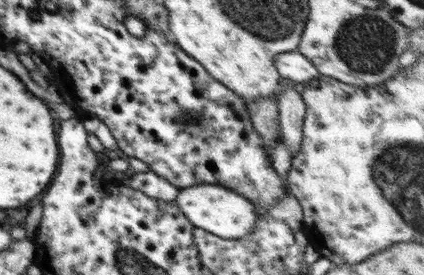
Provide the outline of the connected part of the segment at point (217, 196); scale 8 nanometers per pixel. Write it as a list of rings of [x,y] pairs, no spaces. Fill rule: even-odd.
[[[198,184],[197,186],[188,186],[187,188],[180,189],[175,204],[191,221],[194,227],[206,230],[208,233],[229,240],[245,238],[248,234],[251,234],[254,231],[258,215],[260,214],[260,211],[255,210],[254,204],[243,195],[219,185]]]

